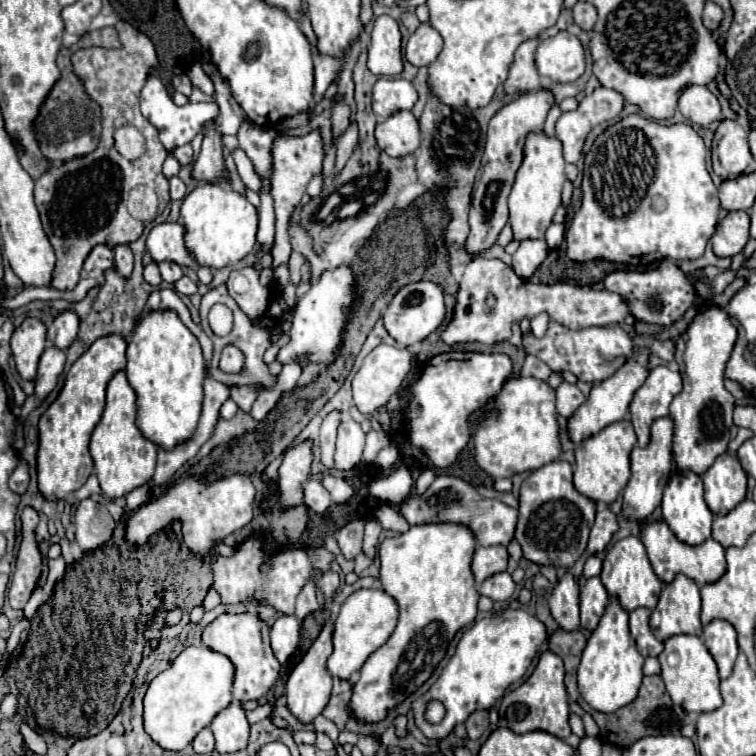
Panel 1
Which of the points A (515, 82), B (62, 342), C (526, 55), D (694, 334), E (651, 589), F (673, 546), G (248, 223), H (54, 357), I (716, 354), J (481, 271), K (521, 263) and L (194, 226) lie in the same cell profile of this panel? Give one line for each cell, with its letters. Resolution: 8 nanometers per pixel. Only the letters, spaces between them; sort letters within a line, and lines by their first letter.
A C
B
D I
E
F
G L
H
J
K

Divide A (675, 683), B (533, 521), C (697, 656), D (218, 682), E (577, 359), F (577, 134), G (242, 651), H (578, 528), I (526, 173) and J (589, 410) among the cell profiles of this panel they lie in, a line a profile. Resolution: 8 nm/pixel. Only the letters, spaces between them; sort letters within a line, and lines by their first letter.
A C
B H
D
E
F
G
I
J

